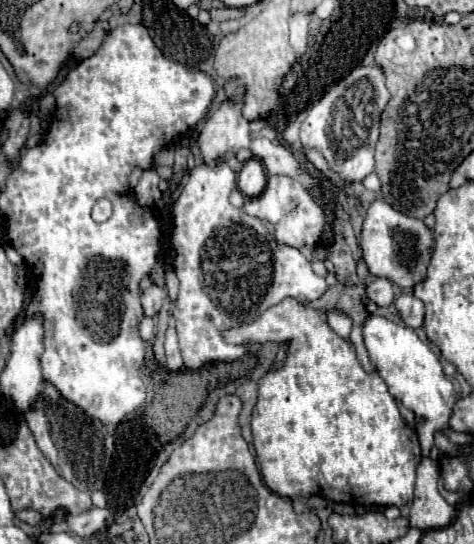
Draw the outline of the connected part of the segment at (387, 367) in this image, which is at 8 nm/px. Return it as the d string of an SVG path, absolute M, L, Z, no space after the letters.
M369 315L365 319L363 339L369 351L369 359L373 367L377 367L377 371L383 375L391 395L421 419L417 435L419 435L421 451L427 457L435 441L435 433L445 433L447 429L451 429L449 419L453 415L453 407L457 401L455 387L445 377L437 353L431 349L427 341L421 341L413 329L375 315Z

